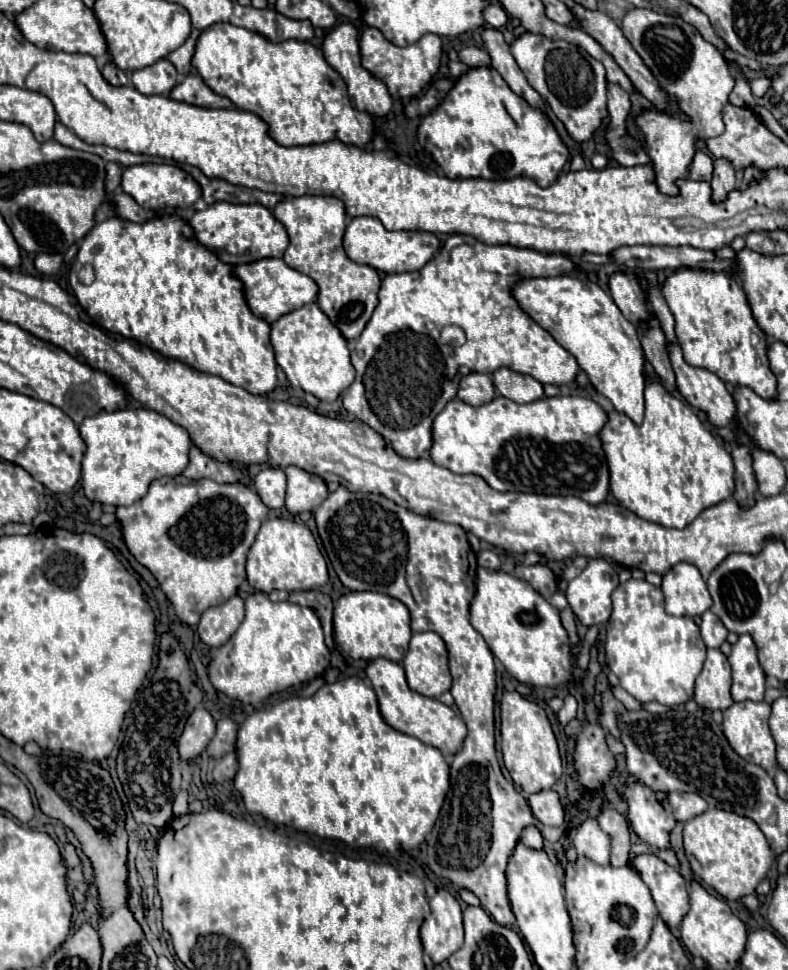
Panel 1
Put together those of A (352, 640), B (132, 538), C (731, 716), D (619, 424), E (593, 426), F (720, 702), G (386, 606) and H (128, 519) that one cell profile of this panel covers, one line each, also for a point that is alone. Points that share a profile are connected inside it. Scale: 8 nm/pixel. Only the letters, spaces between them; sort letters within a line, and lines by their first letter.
A G
B H
C
D
E
F

